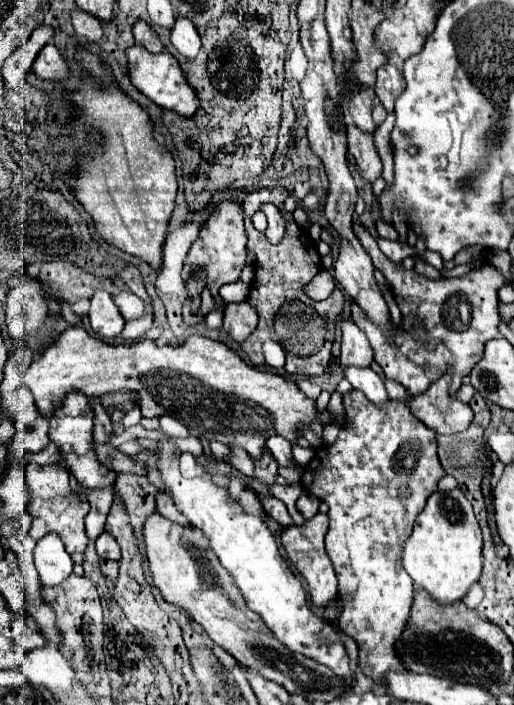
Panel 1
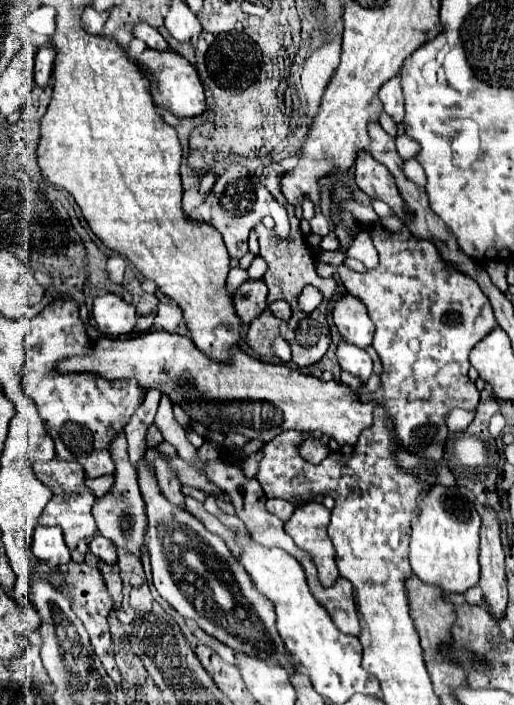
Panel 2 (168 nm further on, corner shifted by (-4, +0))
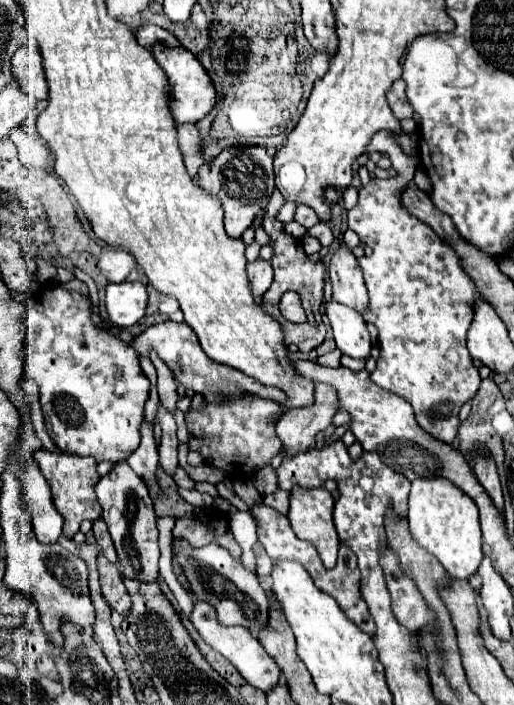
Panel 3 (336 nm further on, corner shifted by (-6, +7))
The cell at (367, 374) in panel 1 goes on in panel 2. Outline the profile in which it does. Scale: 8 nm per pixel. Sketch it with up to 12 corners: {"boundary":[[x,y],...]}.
{"boundary":[[341,340],[337,360],[361,380],[373,374],[371,356]]}

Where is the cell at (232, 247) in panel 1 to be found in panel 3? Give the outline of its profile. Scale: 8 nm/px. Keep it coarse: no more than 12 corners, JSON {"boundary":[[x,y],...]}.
{"boundary":[[261,145],[225,147],[199,169],[219,197],[225,231],[241,237],[267,203],[273,157]]}

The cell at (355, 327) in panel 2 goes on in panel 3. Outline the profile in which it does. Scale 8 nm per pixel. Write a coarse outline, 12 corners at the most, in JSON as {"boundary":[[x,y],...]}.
{"boundary":[[345,243],[329,275],[335,301],[365,313],[369,297],[357,257]]}

